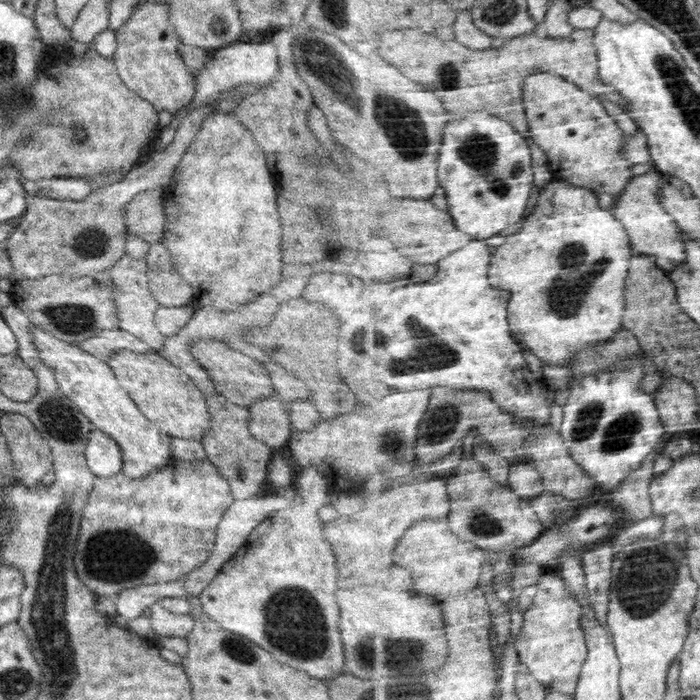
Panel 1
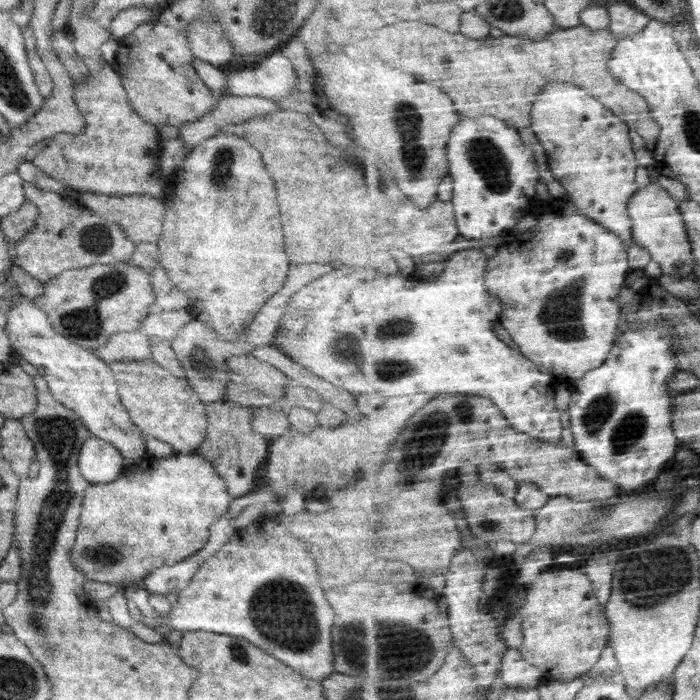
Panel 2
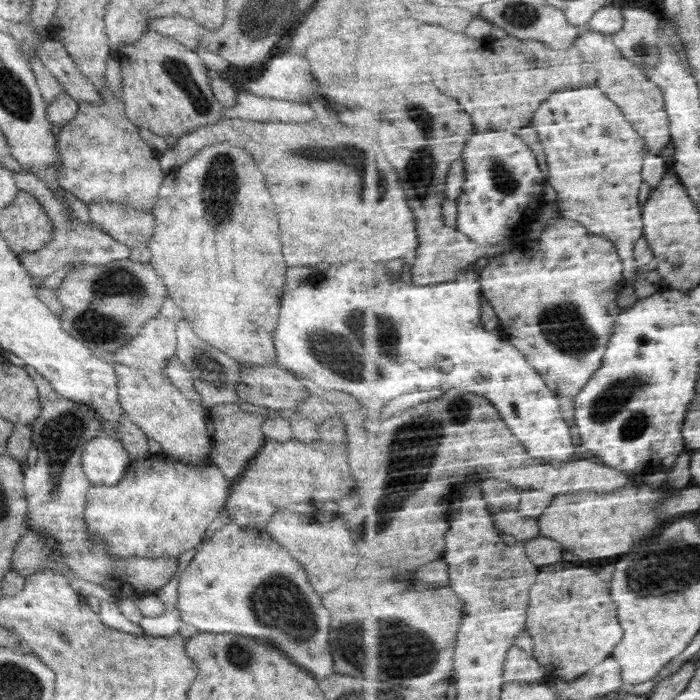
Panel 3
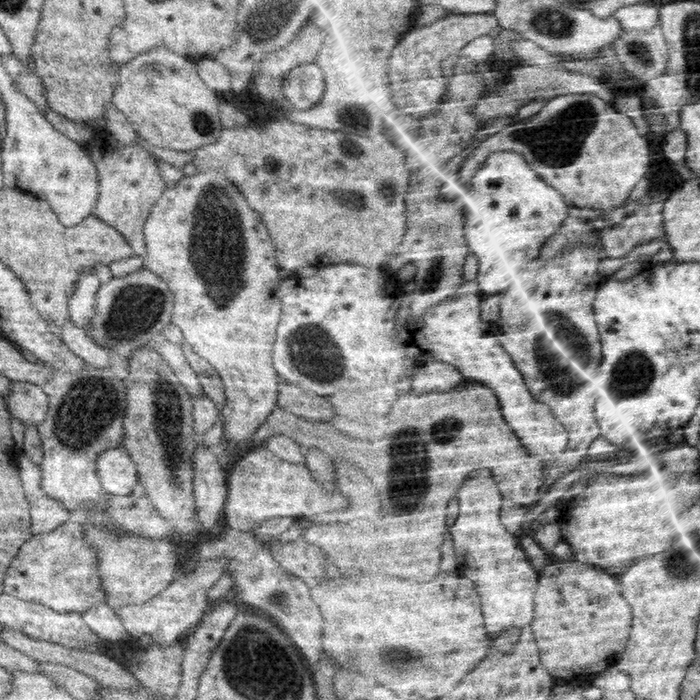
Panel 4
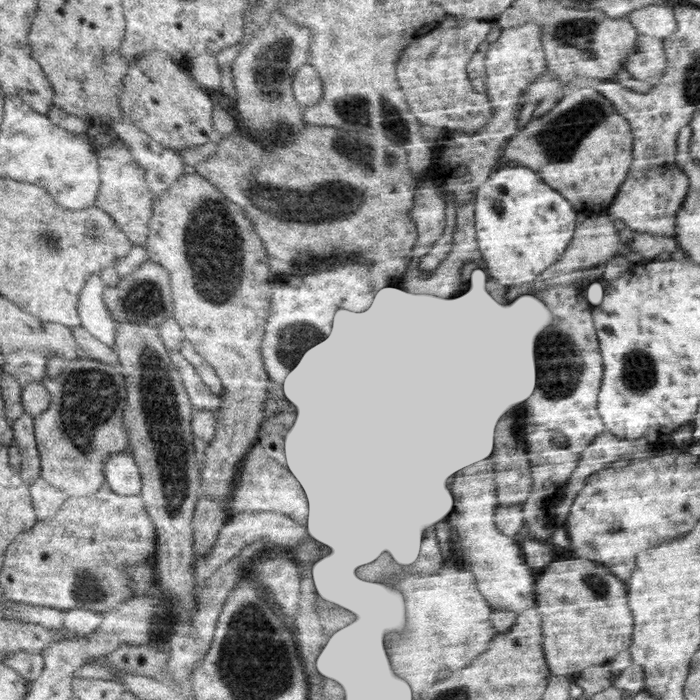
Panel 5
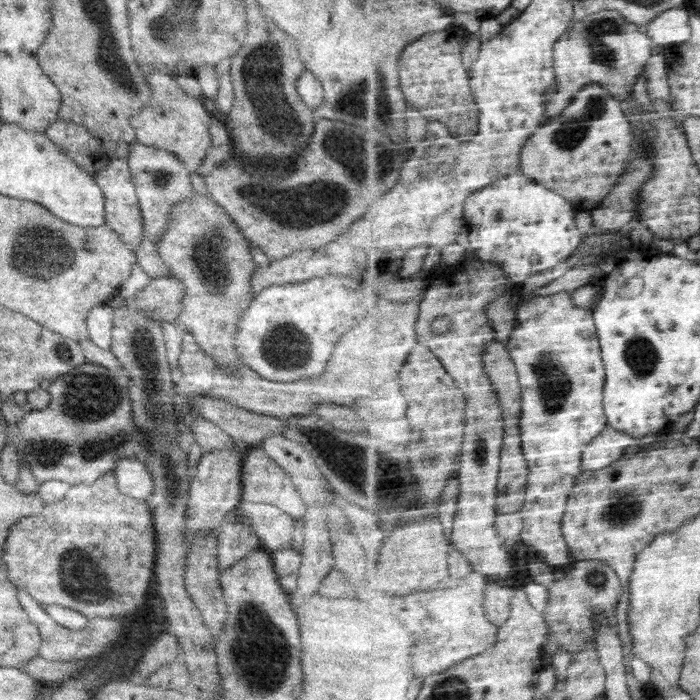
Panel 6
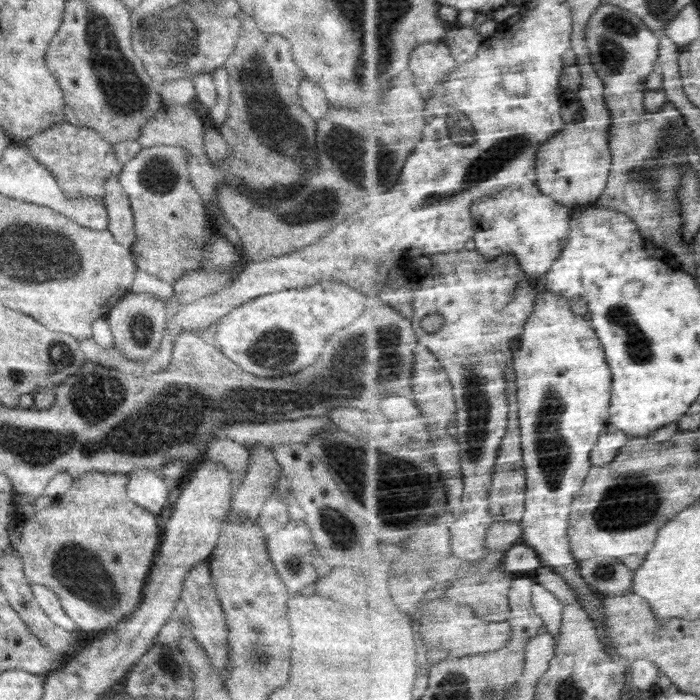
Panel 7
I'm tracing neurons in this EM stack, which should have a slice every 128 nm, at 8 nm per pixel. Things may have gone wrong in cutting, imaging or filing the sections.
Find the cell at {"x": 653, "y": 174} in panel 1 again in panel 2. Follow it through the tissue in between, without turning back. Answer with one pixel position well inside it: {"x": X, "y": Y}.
{"x": 659, "y": 225}

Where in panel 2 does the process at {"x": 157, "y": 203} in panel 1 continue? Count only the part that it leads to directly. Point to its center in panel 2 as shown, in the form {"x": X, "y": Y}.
{"x": 142, "y": 218}

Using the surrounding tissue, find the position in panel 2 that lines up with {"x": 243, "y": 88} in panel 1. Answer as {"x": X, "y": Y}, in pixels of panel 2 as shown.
{"x": 248, "y": 98}

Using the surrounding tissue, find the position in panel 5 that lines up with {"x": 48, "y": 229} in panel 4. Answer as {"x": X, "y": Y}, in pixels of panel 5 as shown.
{"x": 44, "y": 212}

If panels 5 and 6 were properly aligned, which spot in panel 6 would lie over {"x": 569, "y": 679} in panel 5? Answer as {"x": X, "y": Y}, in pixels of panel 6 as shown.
{"x": 565, "y": 678}

